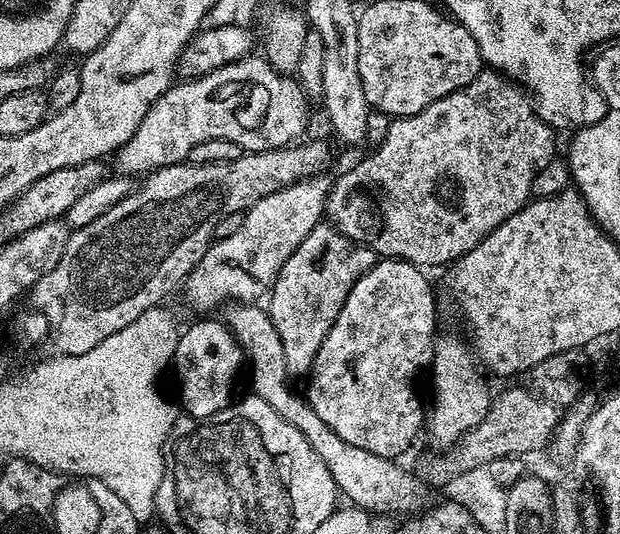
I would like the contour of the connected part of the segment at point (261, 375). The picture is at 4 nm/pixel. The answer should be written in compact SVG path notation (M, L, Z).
M238 302L229 305L224 315L223 321L227 328L238 340L241 345L243 353L247 356L248 366L252 368L252 388L253 395L263 398L289 425L296 426L298 430L308 439L309 445L313 447L316 454L320 455L320 460L328 467L328 472L332 474L333 482L339 488L341 495L349 503L355 507L360 507L367 510L368 513L376 515L384 514L387 511L392 514L404 514L403 516L415 515L423 511L428 505L428 486L426 482L420 479L415 473L410 474L402 467L398 466L398 462L391 457L382 455L374 455L371 451L363 450L358 446L348 443L344 438L340 438L338 434L314 410L312 410L305 397L298 393L296 394L290 384L292 384L290 377L287 374L287 367L285 365L284 346L281 345L280 336L273 326L269 313L262 309L259 305L249 304L246 302Z

